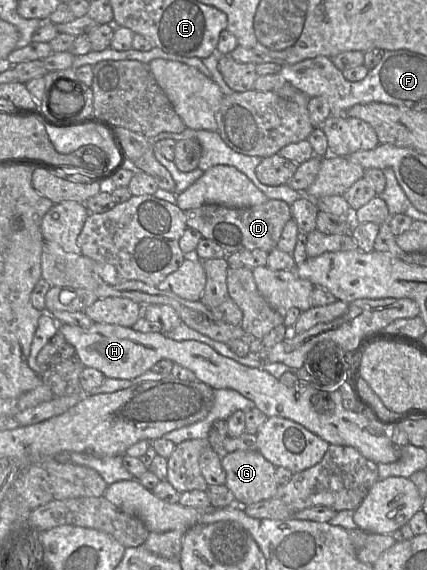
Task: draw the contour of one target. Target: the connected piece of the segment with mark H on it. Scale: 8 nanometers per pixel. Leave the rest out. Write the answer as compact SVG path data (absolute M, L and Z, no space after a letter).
M94 322L86 329L58 323L58 328L66 342L74 346L76 357L86 367L101 371L105 377L131 380L149 372L157 362L170 360L194 372L198 381L212 389L233 389L253 401L267 417L294 421L330 445L352 447L376 464L389 464L399 459L399 447L391 441L388 429L361 413L344 408L339 391L323 396L313 405L312 396L319 392L313 386L288 387L266 370L240 364L199 341L176 341L163 333L142 333L130 327L106 323Z

